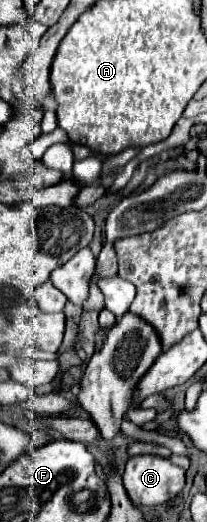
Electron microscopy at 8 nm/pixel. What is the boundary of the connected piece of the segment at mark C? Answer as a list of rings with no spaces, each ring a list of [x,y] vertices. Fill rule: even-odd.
[[[133,456],[125,464],[123,486],[135,506],[157,506],[175,498],[185,486],[185,470],[161,456]]]

